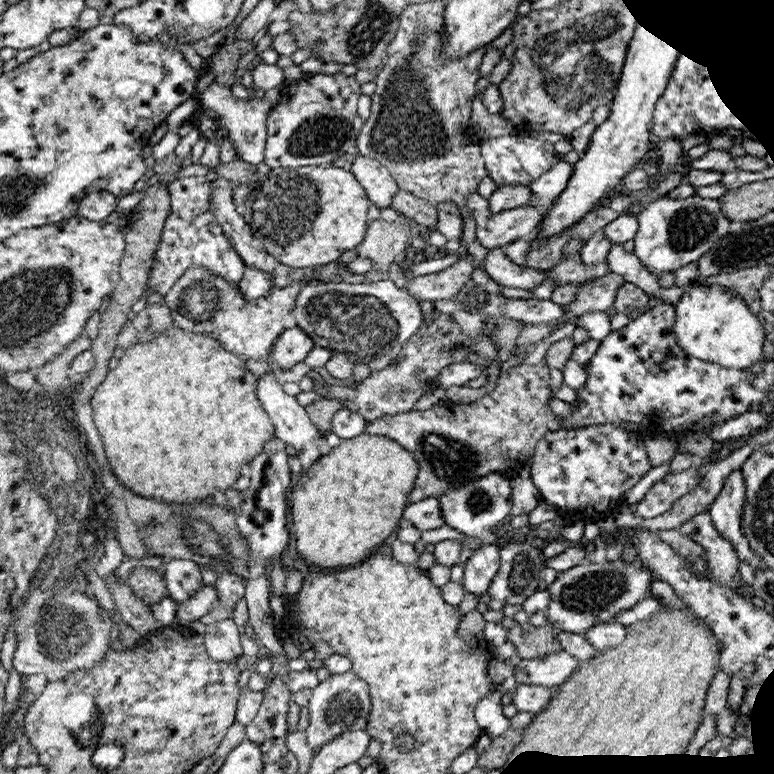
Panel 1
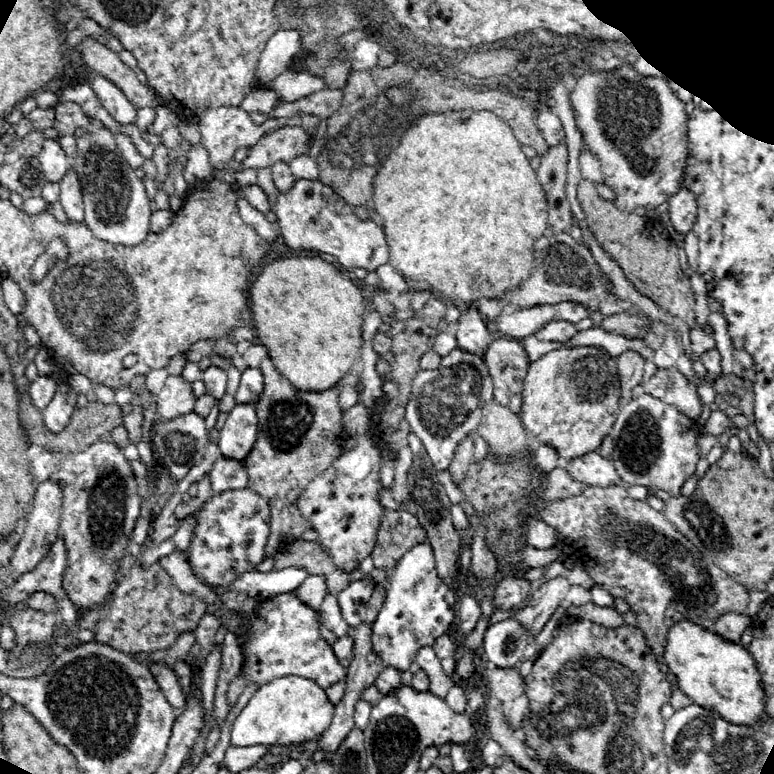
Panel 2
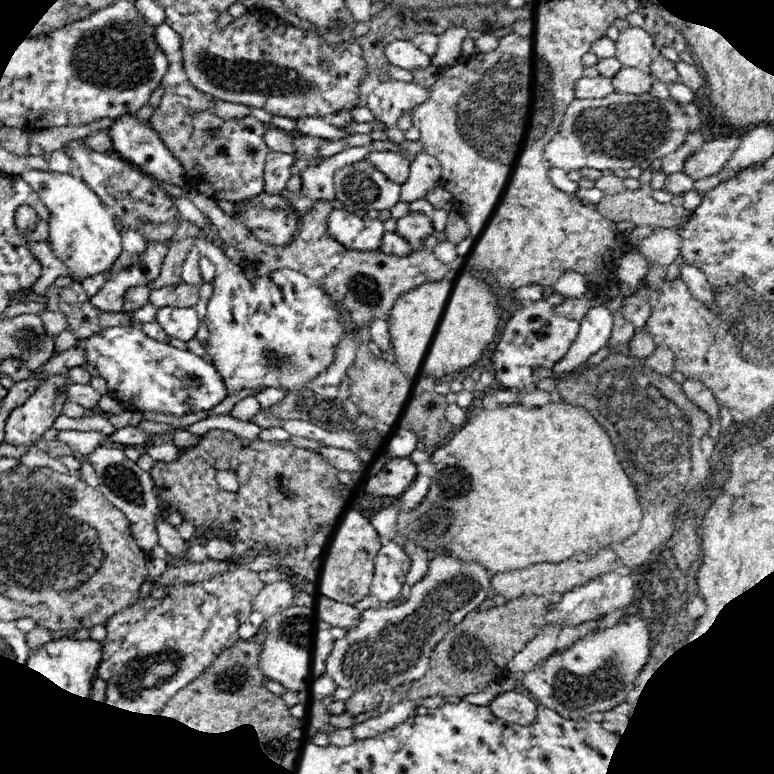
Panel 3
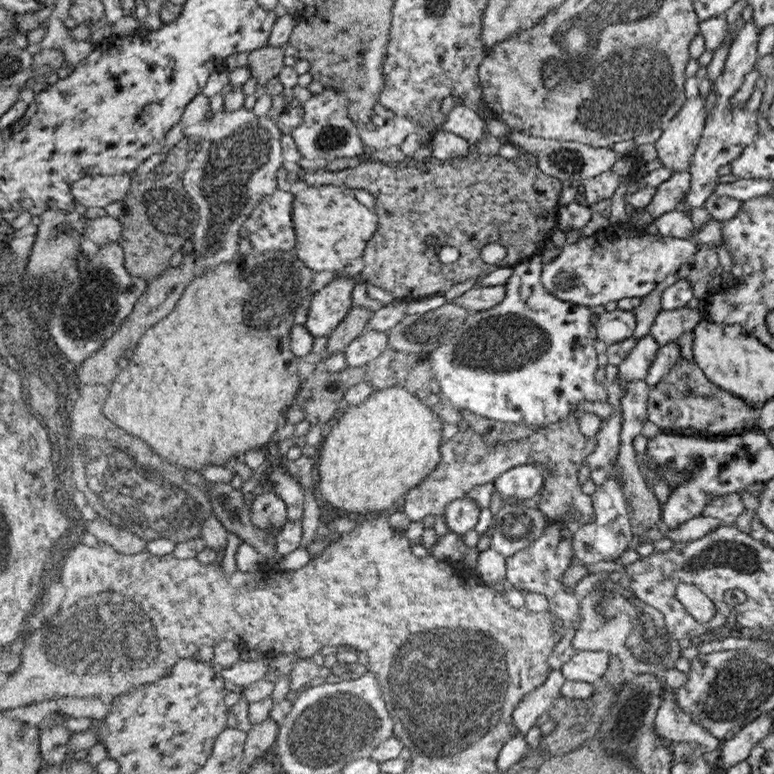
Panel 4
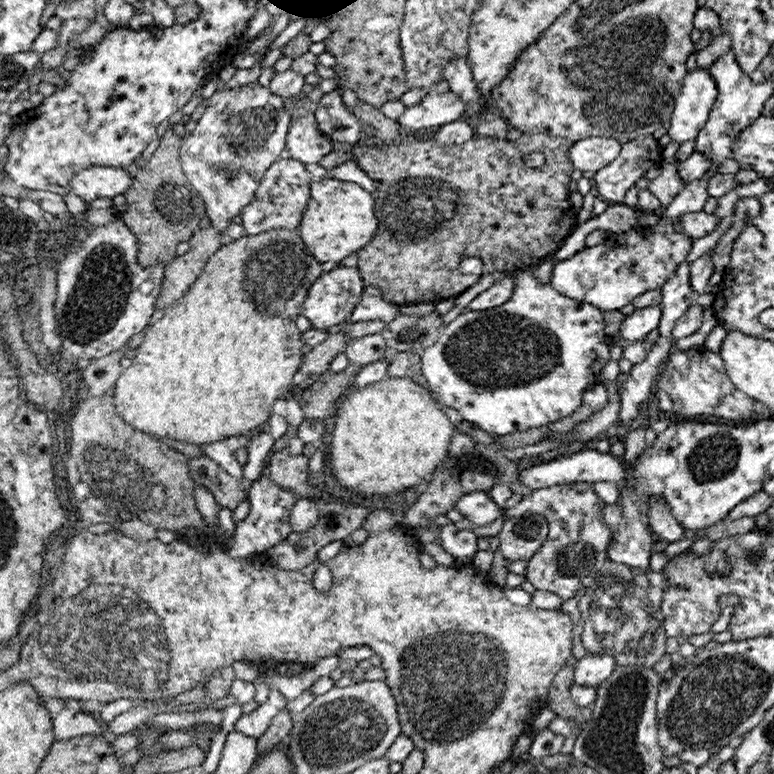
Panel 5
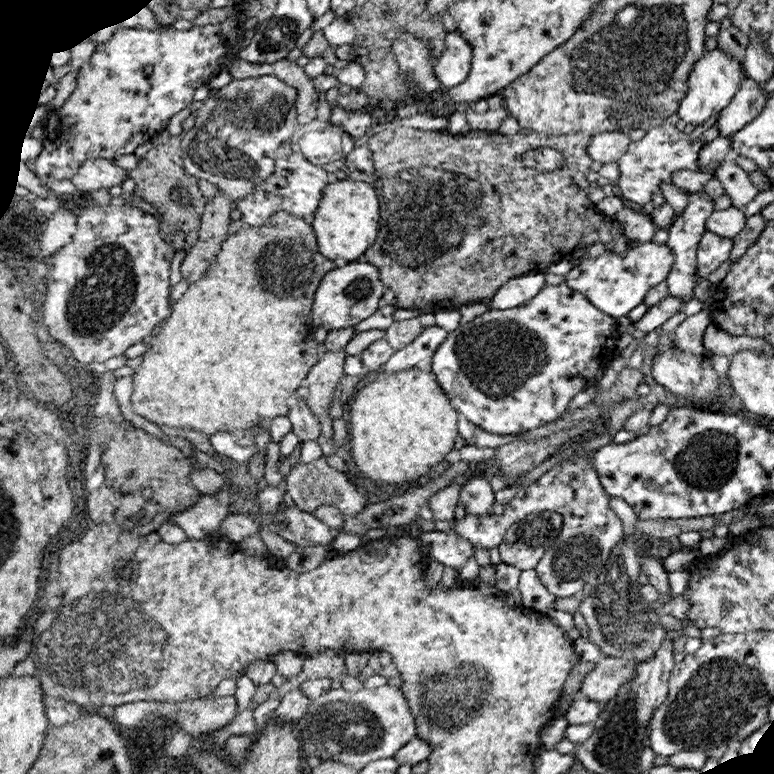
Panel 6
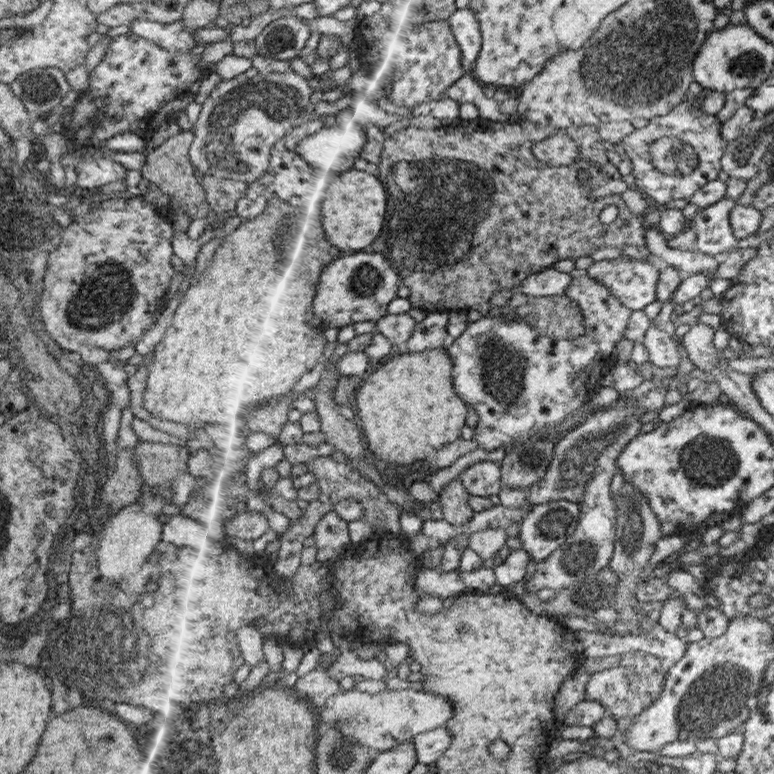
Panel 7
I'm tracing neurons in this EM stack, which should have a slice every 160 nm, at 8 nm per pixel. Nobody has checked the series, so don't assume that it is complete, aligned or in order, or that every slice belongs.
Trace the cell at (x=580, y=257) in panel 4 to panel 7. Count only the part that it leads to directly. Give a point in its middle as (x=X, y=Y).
(x=634, y=283)

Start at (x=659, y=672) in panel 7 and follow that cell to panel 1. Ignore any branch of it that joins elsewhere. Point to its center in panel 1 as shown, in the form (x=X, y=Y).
(x=552, y=670)

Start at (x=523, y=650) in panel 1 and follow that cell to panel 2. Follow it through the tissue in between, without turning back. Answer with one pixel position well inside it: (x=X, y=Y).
(x=94, y=423)

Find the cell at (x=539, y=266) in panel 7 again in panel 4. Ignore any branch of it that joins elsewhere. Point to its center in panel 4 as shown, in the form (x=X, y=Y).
(x=482, y=200)

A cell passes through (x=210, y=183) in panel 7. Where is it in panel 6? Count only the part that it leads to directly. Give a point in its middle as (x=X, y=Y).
(x=215, y=228)

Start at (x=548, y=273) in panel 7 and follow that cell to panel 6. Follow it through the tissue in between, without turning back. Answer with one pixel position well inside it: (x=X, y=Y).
(x=515, y=293)

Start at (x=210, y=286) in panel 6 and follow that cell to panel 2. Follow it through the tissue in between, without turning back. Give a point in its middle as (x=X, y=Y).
(x=460, y=207)

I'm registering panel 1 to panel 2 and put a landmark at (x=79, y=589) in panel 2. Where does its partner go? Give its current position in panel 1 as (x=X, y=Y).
(x=704, y=574)

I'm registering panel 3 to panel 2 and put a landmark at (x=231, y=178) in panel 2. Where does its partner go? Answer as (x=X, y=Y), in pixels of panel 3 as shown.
(x=605, y=257)

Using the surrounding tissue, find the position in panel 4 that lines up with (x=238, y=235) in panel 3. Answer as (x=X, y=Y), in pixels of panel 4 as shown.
(x=595, y=428)

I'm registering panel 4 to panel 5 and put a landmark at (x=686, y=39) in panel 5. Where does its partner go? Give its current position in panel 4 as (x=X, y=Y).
(x=695, y=42)

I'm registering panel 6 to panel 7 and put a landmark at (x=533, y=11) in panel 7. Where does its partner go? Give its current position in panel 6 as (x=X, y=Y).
(x=531, y=16)

